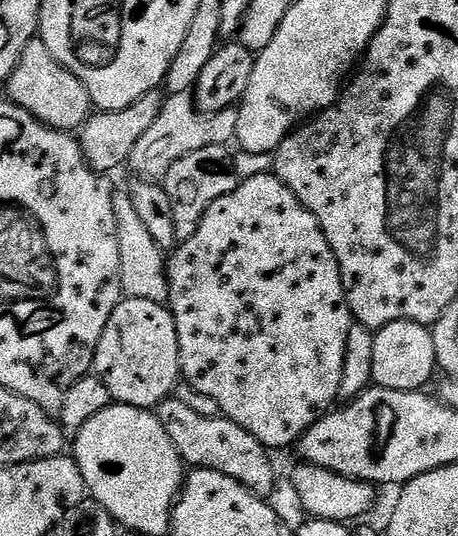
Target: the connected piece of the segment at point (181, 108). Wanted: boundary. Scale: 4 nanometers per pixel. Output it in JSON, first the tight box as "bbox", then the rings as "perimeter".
{"bbox":[128,91,237,181],"perimeter":[[[185,91],[164,100],[159,109],[159,117],[155,117],[155,125],[139,137],[135,149],[131,149],[128,170],[133,170],[137,177],[145,181],[164,180],[167,169],[179,161],[179,157],[187,157],[187,153],[195,153],[195,149],[219,147],[234,142],[237,134],[237,107],[232,106],[225,111],[216,111],[214,115],[204,115],[198,111],[194,96]]]}

